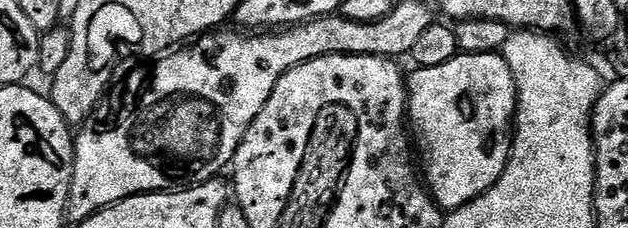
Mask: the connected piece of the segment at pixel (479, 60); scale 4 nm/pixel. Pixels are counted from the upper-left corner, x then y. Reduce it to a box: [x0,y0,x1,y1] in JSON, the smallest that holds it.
[406,53,516,212]

